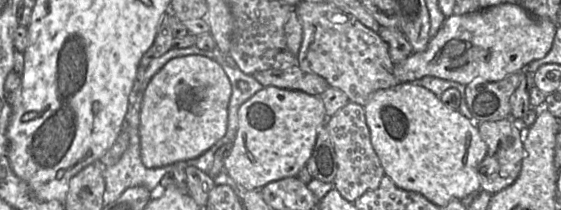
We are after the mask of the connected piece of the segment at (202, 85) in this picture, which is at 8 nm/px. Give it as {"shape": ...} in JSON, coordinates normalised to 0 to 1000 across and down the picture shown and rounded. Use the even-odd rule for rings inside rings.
{"shape":[[[340,257],[301,286],[269,376],[250,533],[251,767],[262,800],[283,800],[348,757],[373,714],[405,629],[414,405],[398,324],[380,281]]]}

